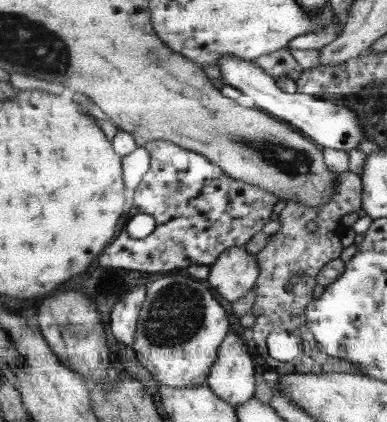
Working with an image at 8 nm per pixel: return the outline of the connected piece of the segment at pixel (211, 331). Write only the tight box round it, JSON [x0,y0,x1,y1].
[132,272,231,389]

